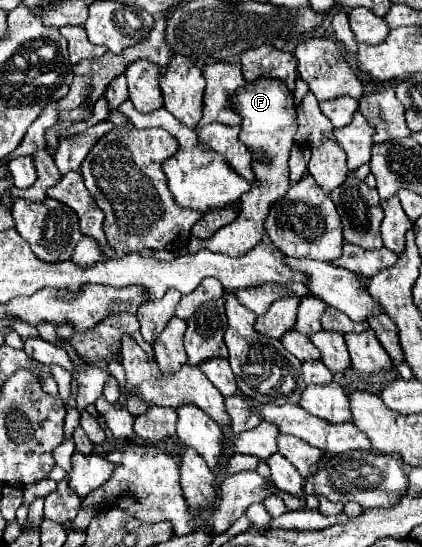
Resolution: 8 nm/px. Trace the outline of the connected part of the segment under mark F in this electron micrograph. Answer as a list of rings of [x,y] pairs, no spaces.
[[[257,78],[255,82],[245,82],[233,96],[233,110],[241,116],[241,132],[239,140],[253,154],[253,174],[255,186],[243,194],[241,212],[235,222],[217,230],[209,240],[189,240],[189,250],[197,252],[201,248],[209,248],[211,252],[221,252],[229,256],[241,256],[251,250],[255,244],[263,240],[263,220],[269,212],[269,206],[281,198],[289,190],[289,152],[293,146],[293,136],[297,132],[297,104],[295,94],[287,90],[285,82],[277,78]]]

